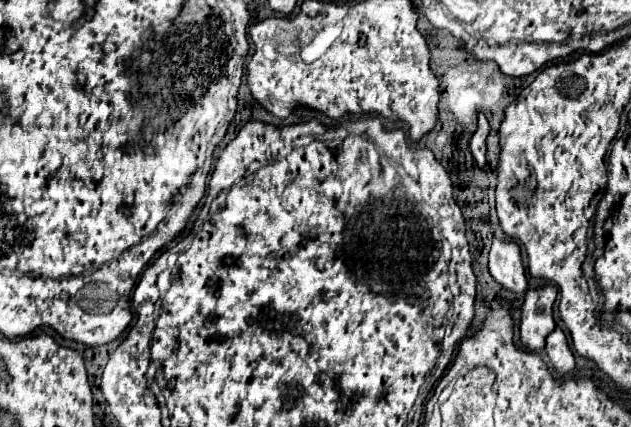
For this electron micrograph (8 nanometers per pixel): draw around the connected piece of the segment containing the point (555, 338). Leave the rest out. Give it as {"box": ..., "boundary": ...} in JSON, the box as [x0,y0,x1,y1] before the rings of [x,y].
{"box":[546,328,576,376],"boundary":[[[556,328],[548,336],[548,340],[546,340],[546,354],[550,356],[550,362],[552,362],[554,370],[560,376],[566,376],[566,374],[570,374],[570,372],[576,370],[576,358],[574,358],[574,354],[570,350],[568,338],[562,332],[562,328]]]}

